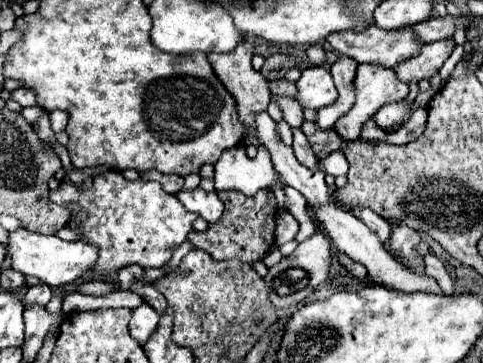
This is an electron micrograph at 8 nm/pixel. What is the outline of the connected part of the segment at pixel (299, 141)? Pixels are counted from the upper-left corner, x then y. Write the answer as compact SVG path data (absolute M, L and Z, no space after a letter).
M293 129L293 151L301 165L317 171L317 157L313 155L313 149L301 129Z

